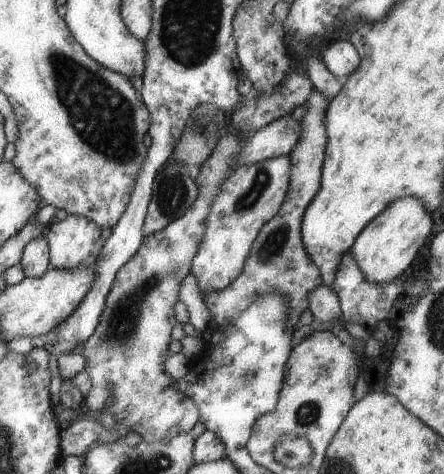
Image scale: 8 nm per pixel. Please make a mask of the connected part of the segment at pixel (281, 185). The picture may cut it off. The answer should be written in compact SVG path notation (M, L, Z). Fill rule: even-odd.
M281 155L257 164L239 165L222 184L207 215L205 234L190 268L203 296L227 288L239 276L261 227L277 216L285 200L291 169L290 156Z

